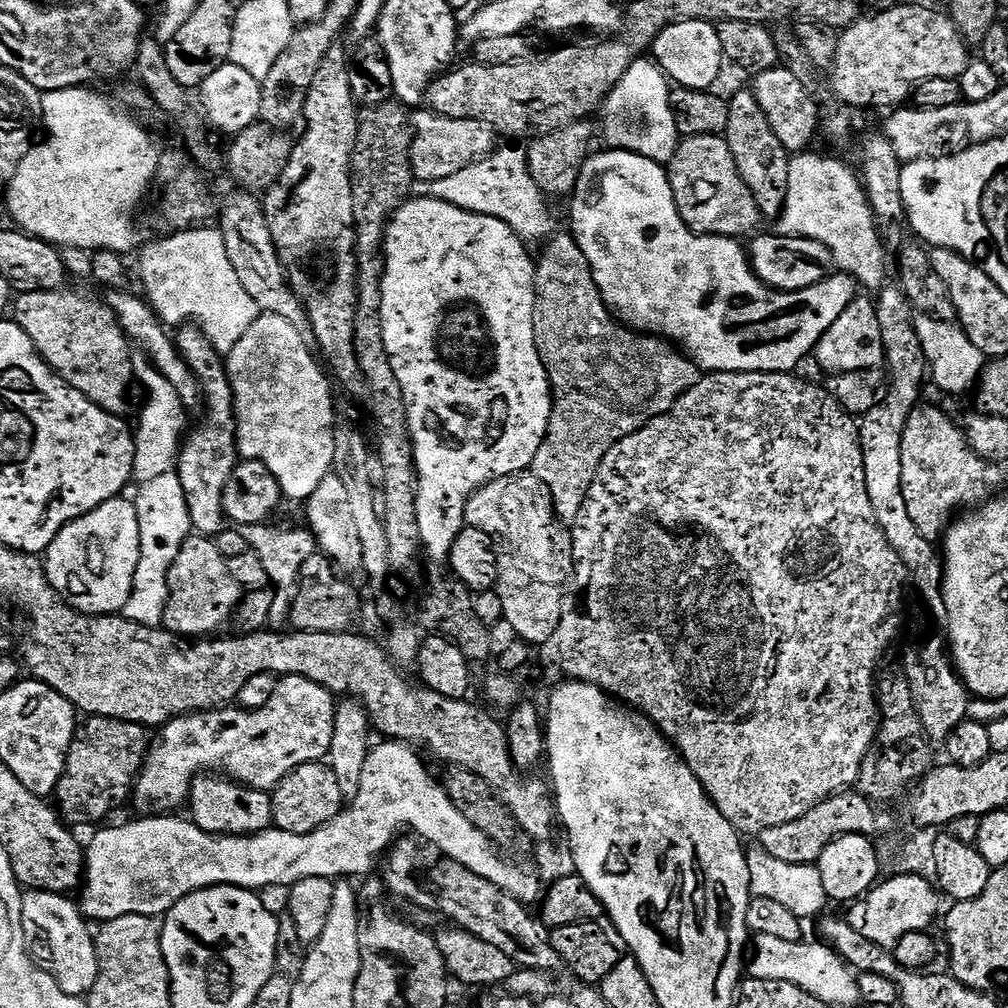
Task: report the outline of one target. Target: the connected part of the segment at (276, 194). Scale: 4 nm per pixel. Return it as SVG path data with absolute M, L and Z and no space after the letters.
M340 42L333 43L330 54L322 62L322 66L318 70L318 74L314 74L314 82L310 94L306 98L306 106L302 117L303 123L308 123L304 128L304 137L297 139L292 147L290 162L286 162L286 170L282 170L282 174L272 187L263 193L262 203L264 206L264 217L266 218L266 226L270 230L270 238L274 238L274 246L276 253L280 259L281 266L284 267L284 275L288 277L288 287L292 293L300 299L300 305L303 306L305 314L308 316L310 326L314 330L314 338L316 339L316 348L319 355L326 361L327 367L332 367L331 375L340 379L340 384L352 396L363 397L366 392L364 383L364 375L362 374L362 366L358 364L356 357L356 342L354 336L354 320L356 318L356 223L354 222L354 194L352 193L352 151L356 145L356 135L360 129L361 113L358 111L358 105L354 94L350 90L350 60L344 57L345 45Z

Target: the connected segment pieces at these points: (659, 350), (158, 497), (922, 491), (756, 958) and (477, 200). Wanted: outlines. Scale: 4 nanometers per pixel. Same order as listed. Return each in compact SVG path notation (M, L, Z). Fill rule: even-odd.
M566 232L558 236L547 241L535 272L534 338L542 364L548 369L553 401L547 437L530 470L550 490L552 505L561 523L572 524L597 476L598 466L613 445L671 410L673 404L695 386L698 369L671 343L651 334L637 334L620 325L605 306L575 237Z
M175 471L162 474L162 478L154 478L154 482L140 484L138 490L140 493L134 496L134 503L140 530L140 558L132 587L132 597L126 602L122 614L127 620L133 620L147 628L159 628L164 623L164 611L168 605L168 575L174 566L174 558L178 558L178 550L182 550L188 537L193 535L194 529L190 510L186 506L186 494L182 490L182 482Z
M915 407L909 414L901 442L903 497L906 500L906 507L910 518L913 519L914 526L918 526L922 538L927 540L939 541L946 526L951 525L957 515L956 508L961 507L960 509L963 509L965 506L976 506L987 501L990 496L988 491L995 484L1000 484L1004 480L1004 468L1002 466L1004 464L981 459L972 451L967 435L961 429L959 432L936 408Z
M756 936L750 959L746 964L747 975L753 980L790 982L790 986L798 986L802 990L806 990L806 994L814 994L814 998L818 998L830 1006L859 1001L861 997L857 984L857 973L849 968L840 959L835 948L828 947L827 943L808 943L782 942L780 938ZM755 944L756 949L754 949Z
M520 146L508 147L512 148L497 147L483 160L477 160L475 164L458 170L458 174L450 174L450 178L434 181L430 185L431 195L435 199L450 202L462 210L498 218L509 224L525 242L547 241L553 235L549 201L542 189L530 178L527 151Z

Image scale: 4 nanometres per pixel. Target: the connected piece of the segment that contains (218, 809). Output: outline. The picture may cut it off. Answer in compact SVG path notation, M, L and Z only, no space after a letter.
M201 774L192 781L190 819L211 836L254 836L273 827L272 798L268 792L245 788L239 782L216 774Z

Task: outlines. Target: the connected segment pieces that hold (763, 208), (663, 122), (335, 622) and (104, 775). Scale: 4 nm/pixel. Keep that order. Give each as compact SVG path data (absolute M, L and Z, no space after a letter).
M745 90L736 97L731 97L728 105L730 122L726 139L730 146L730 154L734 154L734 162L738 166L738 174L742 174L742 182L754 194L754 202L758 202L758 210L765 221L772 222L779 217L786 202L786 190L790 182L790 154L774 138L774 130L766 122L766 114L762 114L762 106L758 106L755 92Z
M641 58L632 63L602 109L605 145L612 150L637 153L656 163L671 161L680 141L674 124L671 89L668 76L653 59Z
M323 554L314 555L305 562L290 613L291 627L295 631L347 632L353 627L352 623L360 612L360 596L356 593L355 586L347 584L343 578L345 579L338 571L337 565Z
M105 716L87 717L76 729L64 773L54 793L54 804L59 815L72 826L104 822L99 820L106 819L127 800L129 803L130 793L144 768L149 747L150 732L143 724Z

